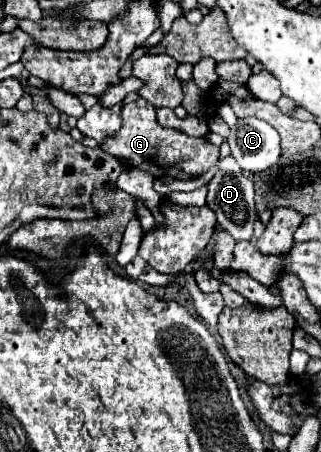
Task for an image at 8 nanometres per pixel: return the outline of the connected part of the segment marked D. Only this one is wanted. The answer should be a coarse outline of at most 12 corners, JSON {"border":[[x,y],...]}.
{"border":[[228,154],[206,206],[234,240],[250,240],[254,184]]}

